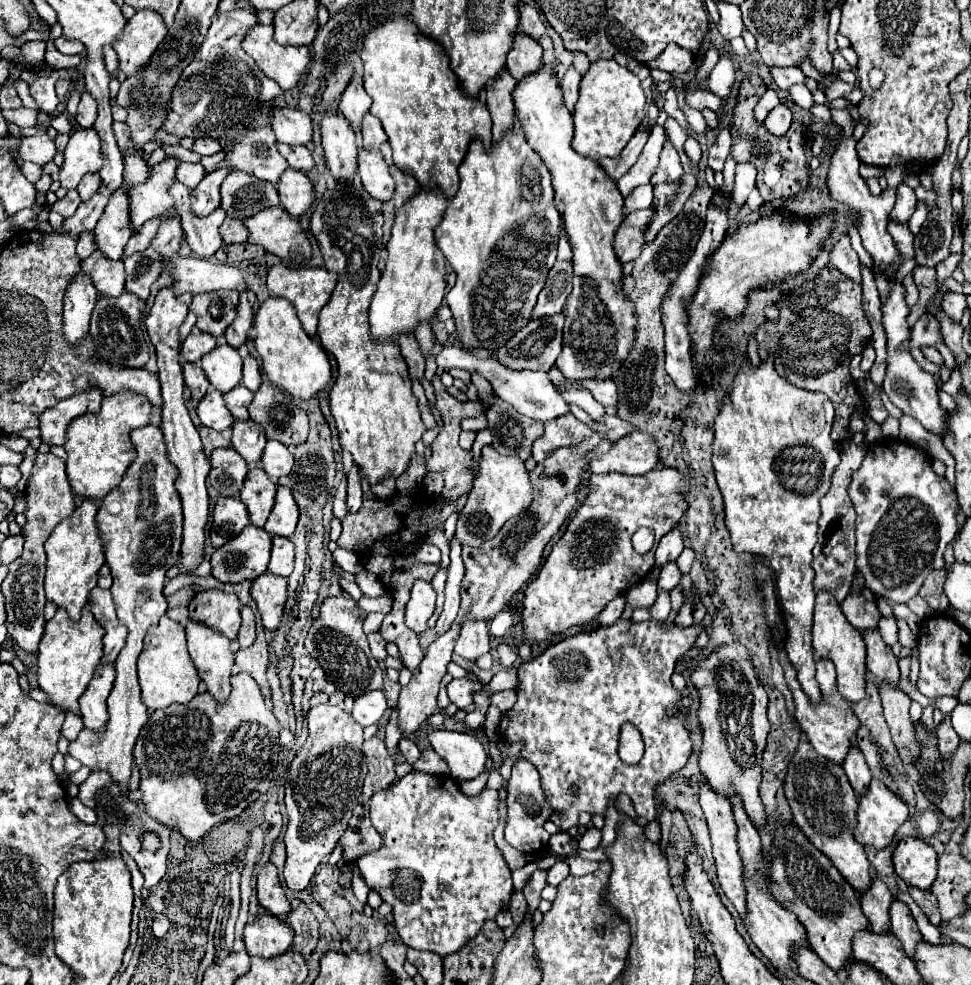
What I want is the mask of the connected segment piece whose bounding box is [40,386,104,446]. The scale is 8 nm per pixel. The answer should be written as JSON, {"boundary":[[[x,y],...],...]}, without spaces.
{"boundary":[[[92,386],[88,390],[82,390],[66,400],[60,400],[56,406],[48,408],[40,416],[40,430],[42,430],[42,440],[46,444],[64,444],[64,434],[66,426],[88,412],[98,412],[102,404],[102,390],[98,386]]]}

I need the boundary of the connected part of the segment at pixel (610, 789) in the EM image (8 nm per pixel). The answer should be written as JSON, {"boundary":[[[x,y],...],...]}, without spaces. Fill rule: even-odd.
{"boundary":[[[620,618],[610,626],[598,626],[564,638],[558,644],[548,646],[540,656],[516,666],[516,704],[502,714],[498,732],[510,744],[522,742],[522,758],[532,762],[540,772],[542,790],[546,794],[548,806],[552,808],[550,820],[560,830],[578,826],[580,812],[606,816],[610,798],[618,794],[630,796],[640,818],[656,818],[658,784],[686,766],[692,752],[690,732],[674,714],[668,714],[670,706],[680,708],[682,702],[682,694],[672,686],[670,676],[674,672],[674,662],[694,648],[694,642],[702,634],[702,630],[702,622],[692,622],[684,628],[676,622],[664,620],[634,622],[632,618]],[[624,722],[634,724],[642,732],[646,744],[642,760],[634,766],[622,762],[618,756],[618,738]],[[558,812],[564,812],[566,818],[558,818]]]}

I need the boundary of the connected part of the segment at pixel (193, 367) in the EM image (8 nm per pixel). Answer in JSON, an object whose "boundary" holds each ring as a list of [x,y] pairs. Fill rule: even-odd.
{"boundary":[[[184,362],[184,364],[182,364],[182,370],[184,370],[186,386],[188,386],[188,388],[190,388],[190,392],[192,392],[192,402],[196,404],[196,402],[200,402],[200,400],[206,396],[210,382],[206,380],[204,370],[200,368],[200,364]]]}

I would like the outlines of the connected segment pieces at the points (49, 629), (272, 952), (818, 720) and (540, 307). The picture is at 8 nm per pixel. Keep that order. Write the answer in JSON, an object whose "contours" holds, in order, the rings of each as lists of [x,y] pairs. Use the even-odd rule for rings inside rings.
{"contours":[[[[90,606],[84,608],[82,618],[78,622],[70,620],[64,608],[58,608],[56,616],[50,622],[46,622],[46,630],[38,648],[38,684],[48,694],[54,706],[78,714],[78,698],[92,680],[94,670],[98,668],[98,660],[102,660],[104,654],[102,636],[104,626],[96,620]]],[[[262,912],[256,922],[246,924],[244,942],[250,956],[274,958],[292,948],[294,930],[280,918]]],[[[778,644],[780,648],[780,664],[784,666],[784,672],[786,672],[786,682],[788,682],[788,688],[794,696],[794,702],[796,702],[796,720],[798,724],[802,726],[802,730],[806,732],[810,744],[814,746],[814,750],[820,754],[820,756],[826,756],[828,760],[832,760],[834,764],[842,764],[848,750],[852,748],[854,744],[854,734],[858,732],[860,728],[860,720],[854,716],[852,712],[852,704],[848,700],[844,700],[838,690],[836,690],[836,670],[834,670],[834,664],[830,664],[828,660],[818,660],[816,662],[816,680],[820,682],[820,688],[822,688],[822,704],[812,704],[808,700],[808,696],[800,690],[800,684],[796,680],[796,670],[792,668],[792,664],[788,662],[786,658],[786,652],[782,650],[782,646]]],[[[556,260],[552,270],[548,272],[546,286],[538,296],[538,304],[534,306],[534,316],[550,316],[564,308],[568,294],[572,292],[572,262]]]]}

